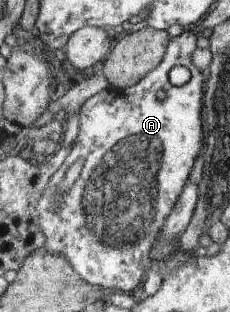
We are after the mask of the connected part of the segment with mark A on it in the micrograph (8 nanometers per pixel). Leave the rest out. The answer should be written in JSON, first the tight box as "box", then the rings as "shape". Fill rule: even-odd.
{"box":[38,29,206,293],"shape":[[[184,29],[178,37],[172,38],[160,66],[137,85],[126,90],[109,86],[86,100],[80,108],[81,131],[67,158],[67,167],[83,160],[81,177],[74,183],[66,203],[62,203],[62,211],[58,211],[56,217],[52,217],[42,205],[38,211],[42,219],[41,226],[47,235],[46,249],[68,259],[76,273],[91,285],[131,293],[145,281],[147,271],[142,269],[142,257],[152,253],[168,215],[177,205],[179,197],[183,196],[196,159],[204,154],[206,144],[202,113],[206,85],[202,71],[192,63],[192,53],[198,47],[196,41],[198,37],[195,30]],[[176,66],[184,66],[191,73],[189,82],[181,87],[174,87],[170,83],[170,71]],[[158,91],[165,92],[167,96],[158,99]]]}

